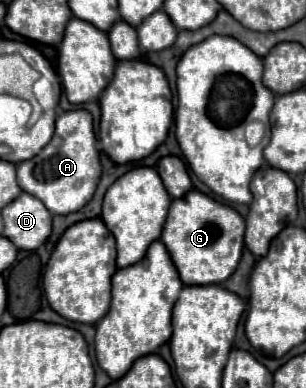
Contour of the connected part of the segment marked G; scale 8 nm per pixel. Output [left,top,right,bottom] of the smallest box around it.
[161,189,245,285]

